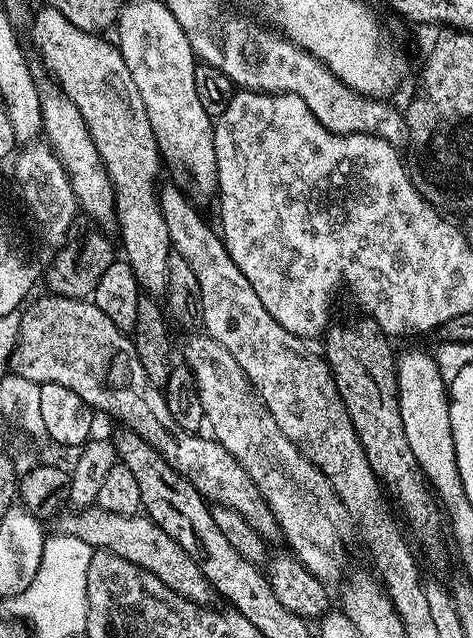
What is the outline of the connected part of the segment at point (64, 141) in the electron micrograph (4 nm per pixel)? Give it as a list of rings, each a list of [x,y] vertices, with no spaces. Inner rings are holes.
[[[59,89],[45,90],[40,100],[44,118],[43,134],[47,142],[52,144],[52,150],[56,152],[64,168],[68,170],[79,210],[101,225],[108,225],[108,222],[111,224],[116,217],[116,190],[112,188],[112,178],[104,168],[104,162],[90,137],[86,121],[81,117],[74,101],[70,101]]]

